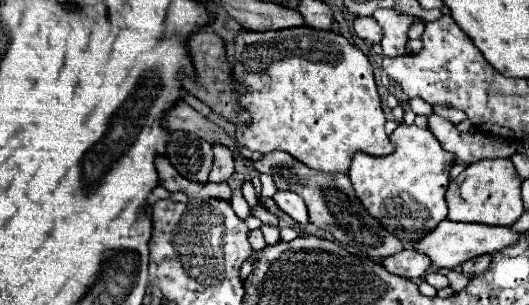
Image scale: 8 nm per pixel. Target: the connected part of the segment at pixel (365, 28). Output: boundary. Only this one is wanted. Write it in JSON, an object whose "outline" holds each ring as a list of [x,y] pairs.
{"outline":[[[371,16],[355,18],[355,20],[353,20],[353,30],[355,30],[355,34],[357,34],[361,40],[367,40],[367,42],[371,42],[371,44],[381,42],[381,38],[383,38],[381,26],[379,26],[377,20],[371,18]]]}

